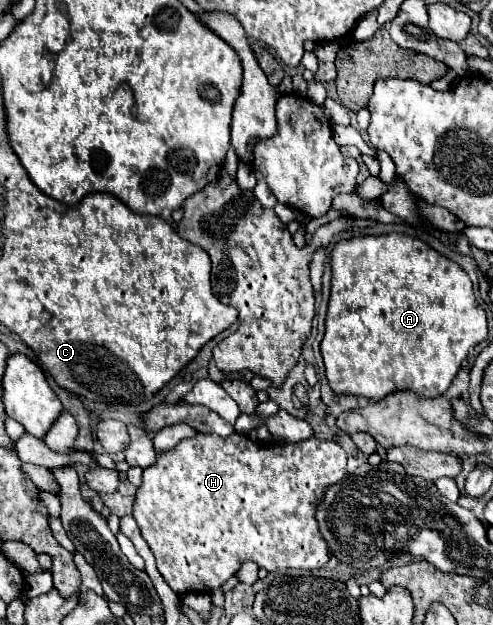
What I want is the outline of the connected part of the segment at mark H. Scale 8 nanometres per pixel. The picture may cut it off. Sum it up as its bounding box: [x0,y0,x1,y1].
[133,433,347,595]

